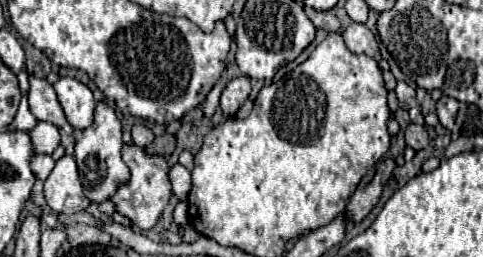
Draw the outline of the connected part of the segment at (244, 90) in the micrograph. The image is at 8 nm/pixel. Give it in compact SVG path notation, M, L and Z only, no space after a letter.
M246 75L232 79L220 97L220 107L226 115L234 115L250 95L250 79Z

